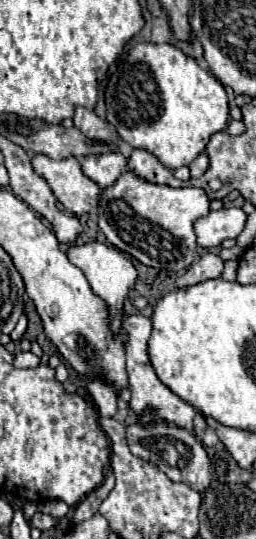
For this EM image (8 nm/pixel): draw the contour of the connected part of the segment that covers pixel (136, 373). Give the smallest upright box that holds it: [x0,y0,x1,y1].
[123,314,195,430]

